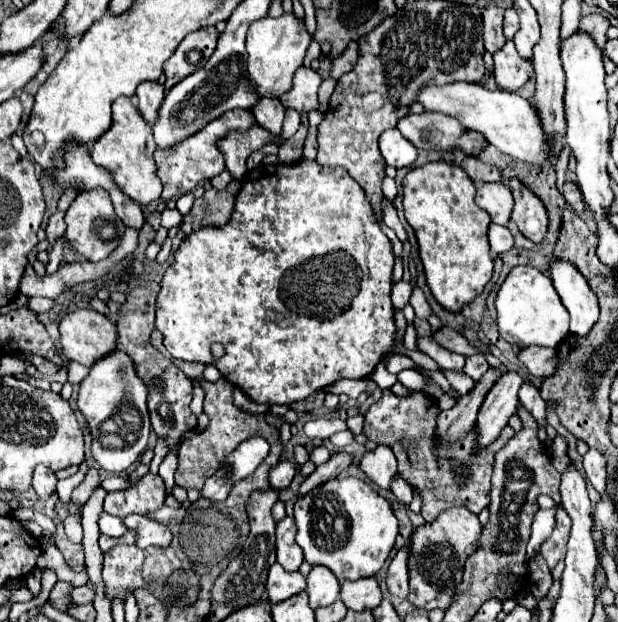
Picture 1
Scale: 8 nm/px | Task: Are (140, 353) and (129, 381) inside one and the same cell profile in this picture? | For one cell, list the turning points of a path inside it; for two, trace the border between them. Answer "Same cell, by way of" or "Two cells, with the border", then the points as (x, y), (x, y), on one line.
Two cells, with the border (119, 348), (123, 349), (123, 352), (126, 352), (131, 357), (137, 376), (147, 386), (147, 408), (152, 429)

